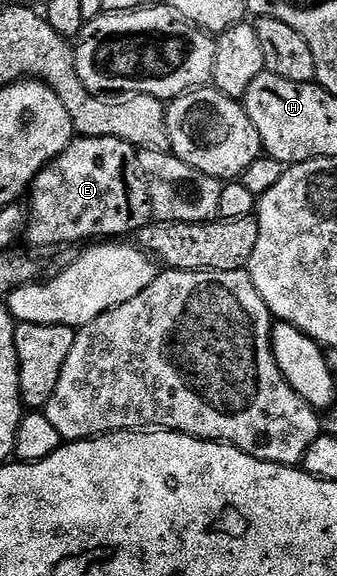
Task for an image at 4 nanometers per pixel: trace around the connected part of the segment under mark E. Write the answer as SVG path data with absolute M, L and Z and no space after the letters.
M85 135L72 139L71 144L39 172L29 188L30 199L25 239L35 247L63 247L66 243L86 244L104 237L131 237L153 219L147 181L139 170L139 151L117 137Z

